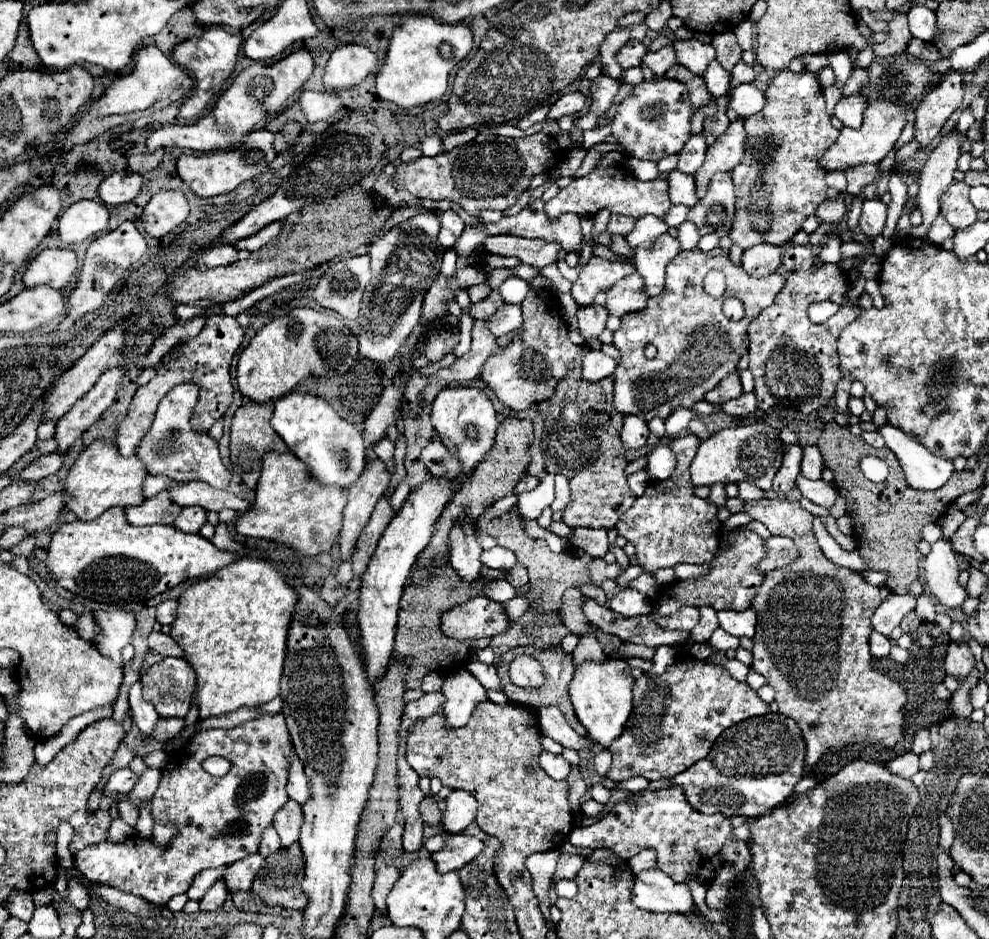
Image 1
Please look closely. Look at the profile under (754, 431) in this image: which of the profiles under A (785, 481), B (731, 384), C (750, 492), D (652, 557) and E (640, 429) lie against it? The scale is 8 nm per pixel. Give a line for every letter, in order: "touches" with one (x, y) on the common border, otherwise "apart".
A: touches (779, 466)
B: apart
C: touches (752, 484)
D: touches (691, 462)
E: apart

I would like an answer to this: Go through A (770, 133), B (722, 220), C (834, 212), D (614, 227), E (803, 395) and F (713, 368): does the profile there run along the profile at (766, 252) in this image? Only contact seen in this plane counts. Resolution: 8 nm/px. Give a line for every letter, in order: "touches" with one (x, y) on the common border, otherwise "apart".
A: touches (764, 243)
B: apart
C: apart
D: apart
E: touches (782, 257)
F: touches (755, 276)

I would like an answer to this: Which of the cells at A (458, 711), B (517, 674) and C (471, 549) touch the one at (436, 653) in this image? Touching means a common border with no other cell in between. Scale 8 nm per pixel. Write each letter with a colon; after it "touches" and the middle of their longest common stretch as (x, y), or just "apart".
A: touches (455, 671)
B: apart
C: touches (460, 575)

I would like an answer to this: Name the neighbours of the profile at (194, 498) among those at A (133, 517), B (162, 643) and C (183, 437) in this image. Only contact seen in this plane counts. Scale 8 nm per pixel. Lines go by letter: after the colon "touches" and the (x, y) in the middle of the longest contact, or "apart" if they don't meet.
A: touches (172, 500)
B: apart
C: touches (204, 482)

